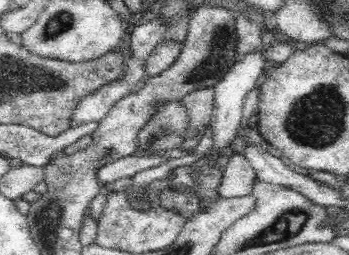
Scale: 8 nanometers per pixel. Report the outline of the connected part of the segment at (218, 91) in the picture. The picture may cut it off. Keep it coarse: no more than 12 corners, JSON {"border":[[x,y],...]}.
{"border":[[269,46],[237,56],[213,86],[209,125],[219,158],[241,124],[244,98],[270,66]]}

